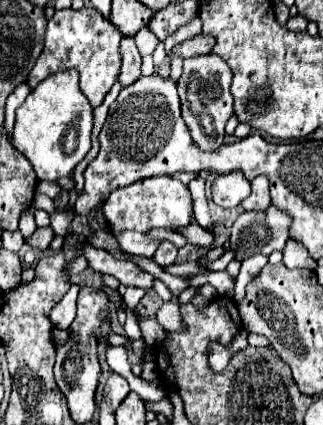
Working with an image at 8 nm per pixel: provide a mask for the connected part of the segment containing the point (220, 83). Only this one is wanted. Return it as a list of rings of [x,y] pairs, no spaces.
[[[205,54],[183,62],[183,74],[177,82],[181,98],[181,114],[189,124],[193,140],[203,148],[217,148],[225,136],[225,122],[233,114],[233,96],[229,92],[231,70],[219,56]]]

